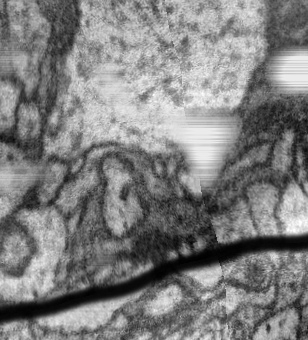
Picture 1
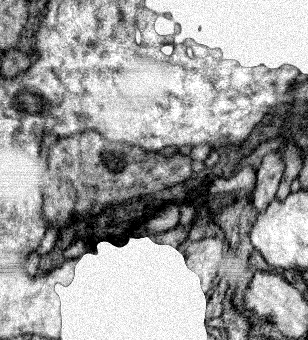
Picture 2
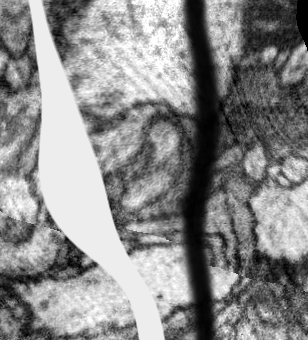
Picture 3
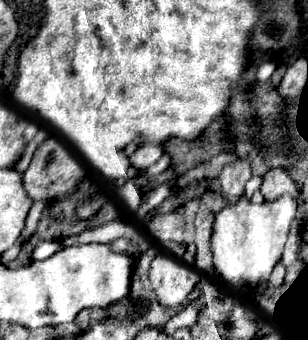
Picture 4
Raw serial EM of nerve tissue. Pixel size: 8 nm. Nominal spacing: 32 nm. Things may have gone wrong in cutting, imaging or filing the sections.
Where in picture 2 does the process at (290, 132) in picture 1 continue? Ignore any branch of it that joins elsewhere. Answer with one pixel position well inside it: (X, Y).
(268, 176)

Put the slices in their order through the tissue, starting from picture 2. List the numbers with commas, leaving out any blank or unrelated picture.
2, 4, 3, 1

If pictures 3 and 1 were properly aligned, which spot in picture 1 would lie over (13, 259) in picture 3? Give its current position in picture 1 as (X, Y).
(10, 285)

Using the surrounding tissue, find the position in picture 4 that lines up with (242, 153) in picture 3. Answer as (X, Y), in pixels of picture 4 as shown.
(227, 163)

